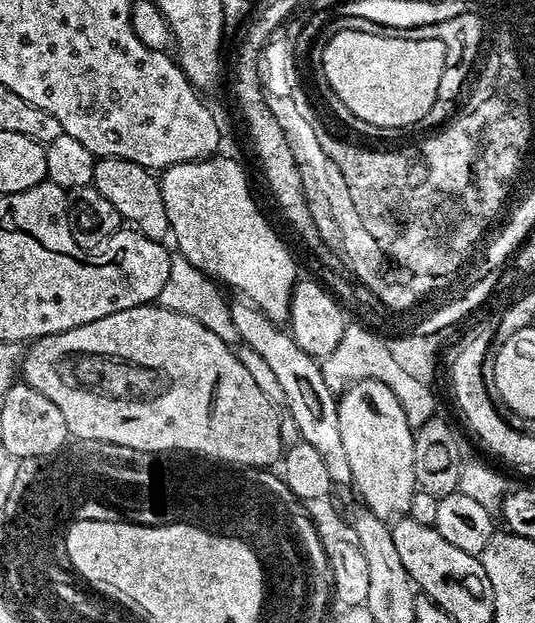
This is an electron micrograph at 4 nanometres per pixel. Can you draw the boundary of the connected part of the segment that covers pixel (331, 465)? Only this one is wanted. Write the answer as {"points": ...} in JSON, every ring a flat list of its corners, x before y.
{"points":[[246,301,231,303,233,323,237,325,239,338,246,346,257,349,262,359,273,369,277,377,277,385,281,385,283,403,287,407,286,414,300,431,302,442,313,445,317,454,325,461,325,470,329,473,332,484,336,488,352,486,353,473,349,470,349,460,345,454,345,445,341,442,341,423,339,421,339,405,336,392,331,391,322,376,320,360,315,359,305,349,297,345,290,330,274,323,265,313]]}

